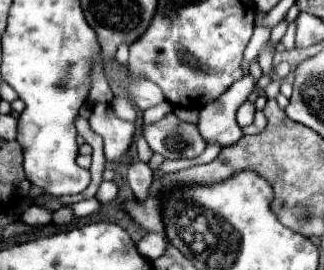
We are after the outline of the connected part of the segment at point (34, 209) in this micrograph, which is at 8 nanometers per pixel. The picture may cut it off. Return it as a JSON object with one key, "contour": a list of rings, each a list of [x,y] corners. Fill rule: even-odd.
{"contour":[[[31,205],[24,211],[20,219],[27,225],[48,225],[53,219],[53,211],[38,205]]]}

